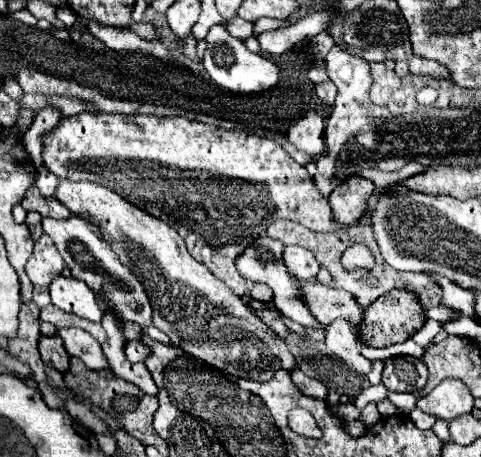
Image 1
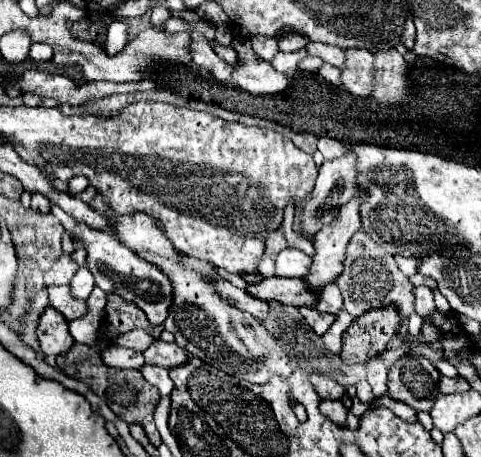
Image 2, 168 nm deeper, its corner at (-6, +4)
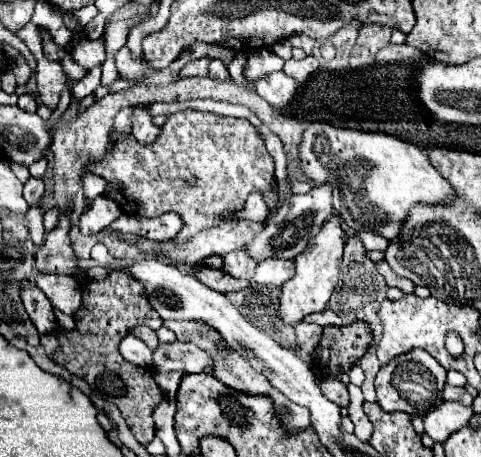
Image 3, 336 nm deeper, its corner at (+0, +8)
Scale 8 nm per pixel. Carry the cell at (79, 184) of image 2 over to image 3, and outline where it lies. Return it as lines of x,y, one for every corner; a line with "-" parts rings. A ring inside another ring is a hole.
84,174
84,194
88,200
94,200
98,196
102,196
108,188
108,180
100,178
100,176
94,176
94,174

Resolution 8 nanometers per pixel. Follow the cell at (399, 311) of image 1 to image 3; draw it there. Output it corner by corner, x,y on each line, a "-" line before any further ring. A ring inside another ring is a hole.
354,322
350,326
326,326
322,330
320,348
330,350
332,366
338,366
340,372
348,372
372,342
372,332
368,324

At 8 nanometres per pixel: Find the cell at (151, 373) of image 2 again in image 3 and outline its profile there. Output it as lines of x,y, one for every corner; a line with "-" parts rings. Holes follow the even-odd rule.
154,372
154,380
156,384
162,388
162,392
168,398
176,398
176,390
180,386
184,372

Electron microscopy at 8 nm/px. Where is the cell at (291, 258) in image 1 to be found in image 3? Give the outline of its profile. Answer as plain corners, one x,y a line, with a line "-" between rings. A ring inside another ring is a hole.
268,258
262,260
256,266
254,282
260,286
270,286
270,288
280,288
286,280
294,276
294,262
292,260
280,260
280,258

